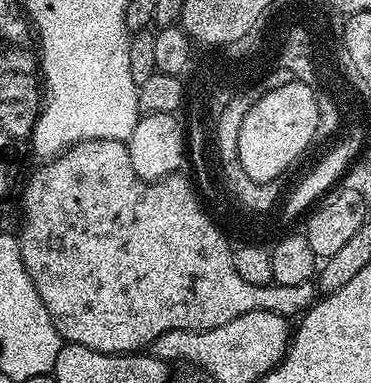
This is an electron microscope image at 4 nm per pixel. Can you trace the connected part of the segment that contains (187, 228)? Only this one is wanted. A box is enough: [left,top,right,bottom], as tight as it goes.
[19,141,319,354]

